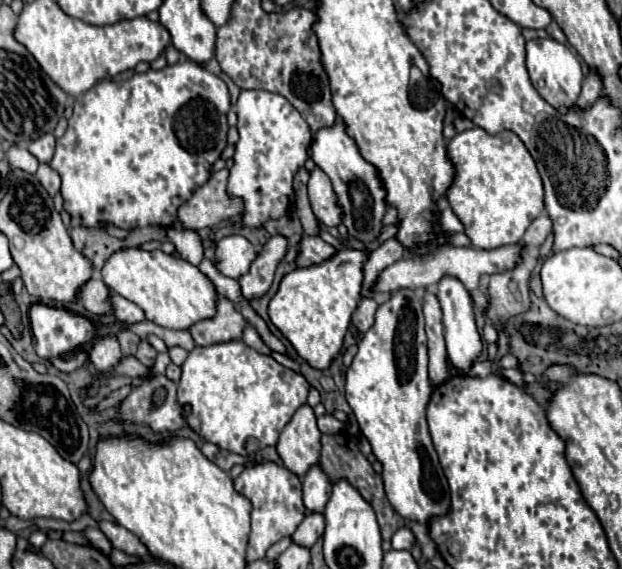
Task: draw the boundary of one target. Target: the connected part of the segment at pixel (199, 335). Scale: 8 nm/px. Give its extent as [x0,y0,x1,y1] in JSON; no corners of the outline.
[189,296,245,346]

